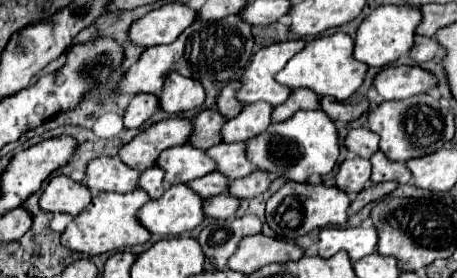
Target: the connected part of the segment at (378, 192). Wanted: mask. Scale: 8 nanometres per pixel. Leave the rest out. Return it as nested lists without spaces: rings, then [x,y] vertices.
[[[393,181],[381,183],[381,185],[369,185],[367,189],[363,189],[363,191],[351,201],[351,213],[361,211],[361,209],[363,209],[367,203],[371,203],[371,201],[379,201],[379,199],[387,197],[387,195],[393,193],[397,187],[399,187],[399,185],[393,183]]]

